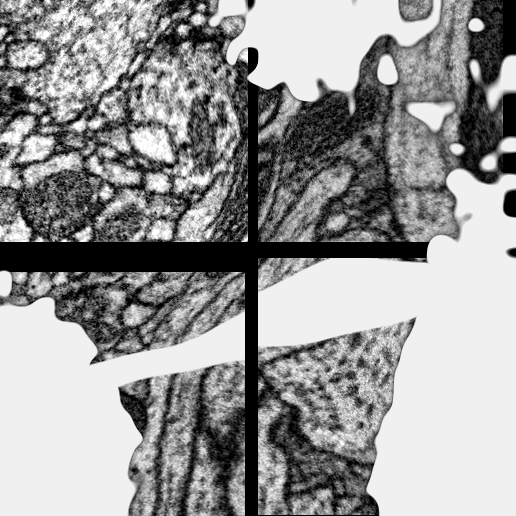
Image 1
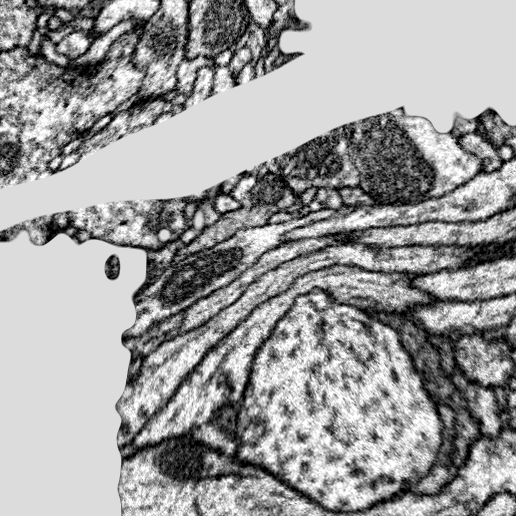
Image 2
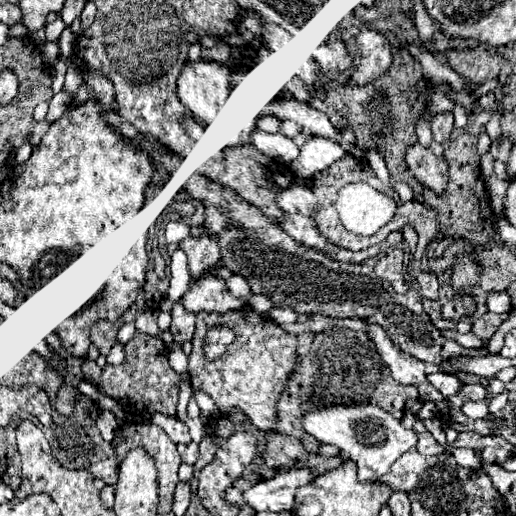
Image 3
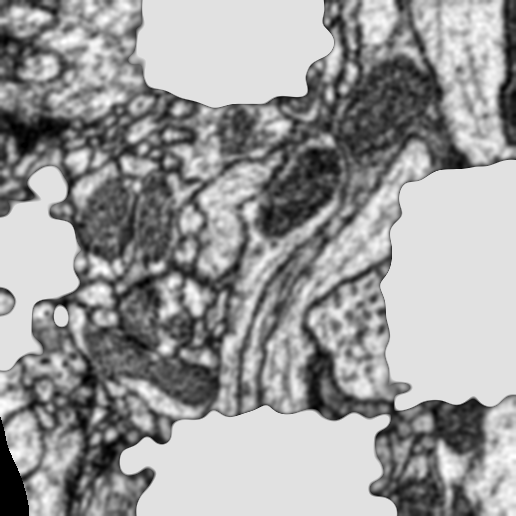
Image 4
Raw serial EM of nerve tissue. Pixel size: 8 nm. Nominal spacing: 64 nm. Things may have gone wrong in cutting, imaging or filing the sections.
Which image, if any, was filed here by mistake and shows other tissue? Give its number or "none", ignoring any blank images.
3

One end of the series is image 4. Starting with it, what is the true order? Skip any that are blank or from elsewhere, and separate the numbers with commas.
4, 1, 2

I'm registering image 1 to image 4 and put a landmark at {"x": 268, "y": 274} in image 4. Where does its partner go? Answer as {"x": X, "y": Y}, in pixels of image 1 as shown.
{"x": 206, "y": 305}

